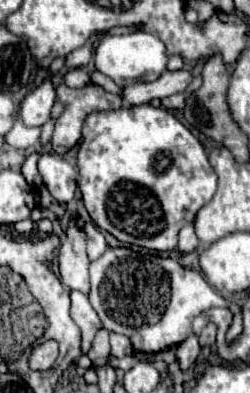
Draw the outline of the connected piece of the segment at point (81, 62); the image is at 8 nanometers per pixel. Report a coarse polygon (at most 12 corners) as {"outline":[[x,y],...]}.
{"outline":[[91,43],[65,57],[67,67],[85,67],[91,61]]}

